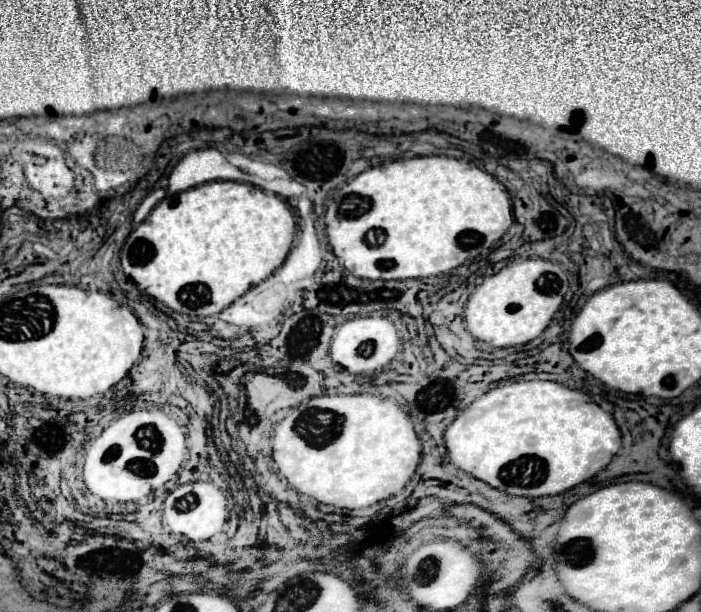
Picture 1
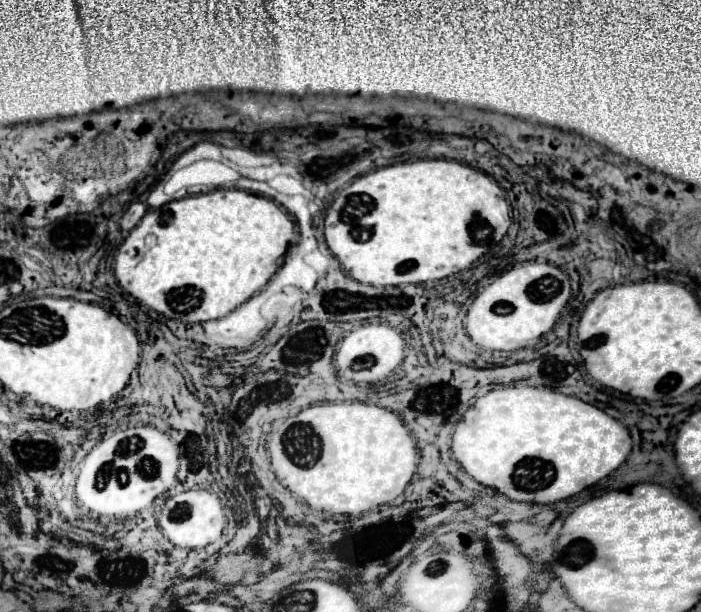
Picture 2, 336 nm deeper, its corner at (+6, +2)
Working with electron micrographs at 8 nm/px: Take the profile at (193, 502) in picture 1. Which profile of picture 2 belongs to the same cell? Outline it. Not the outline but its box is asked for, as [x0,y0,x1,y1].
[158,490,226,548]

